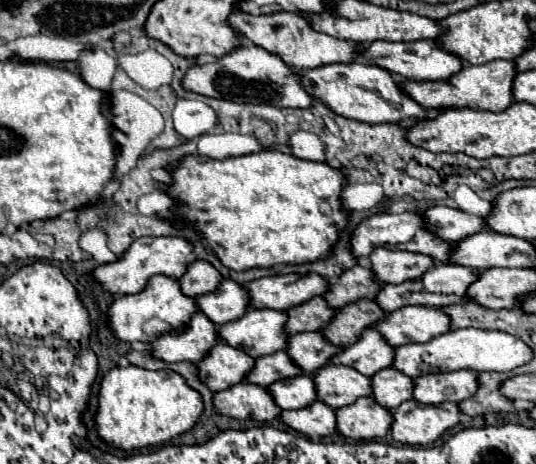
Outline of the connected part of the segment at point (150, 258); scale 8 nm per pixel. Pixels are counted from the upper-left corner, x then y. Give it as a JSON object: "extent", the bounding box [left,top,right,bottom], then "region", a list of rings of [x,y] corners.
{"extent":[95,237,193,293],"region":[[[141,237],[137,239],[115,263],[107,263],[95,269],[95,279],[99,283],[107,283],[115,293],[139,293],[145,289],[147,281],[153,275],[169,275],[169,277],[183,277],[187,265],[193,257],[193,245],[183,237]]]}

